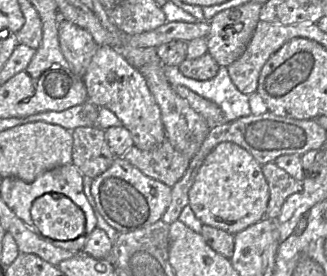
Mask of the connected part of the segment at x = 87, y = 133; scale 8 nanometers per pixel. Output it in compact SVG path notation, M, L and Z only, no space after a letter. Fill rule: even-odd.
M82 126L72 130L72 161L80 172L91 179L106 171L116 156L105 138L105 129Z

